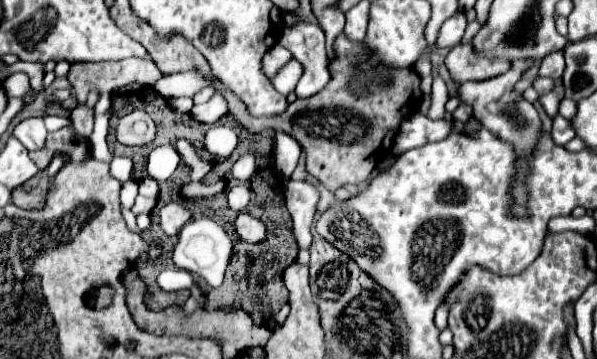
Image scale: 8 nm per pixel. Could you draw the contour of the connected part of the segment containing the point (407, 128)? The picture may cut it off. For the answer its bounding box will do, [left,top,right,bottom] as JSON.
[391,113,455,153]

